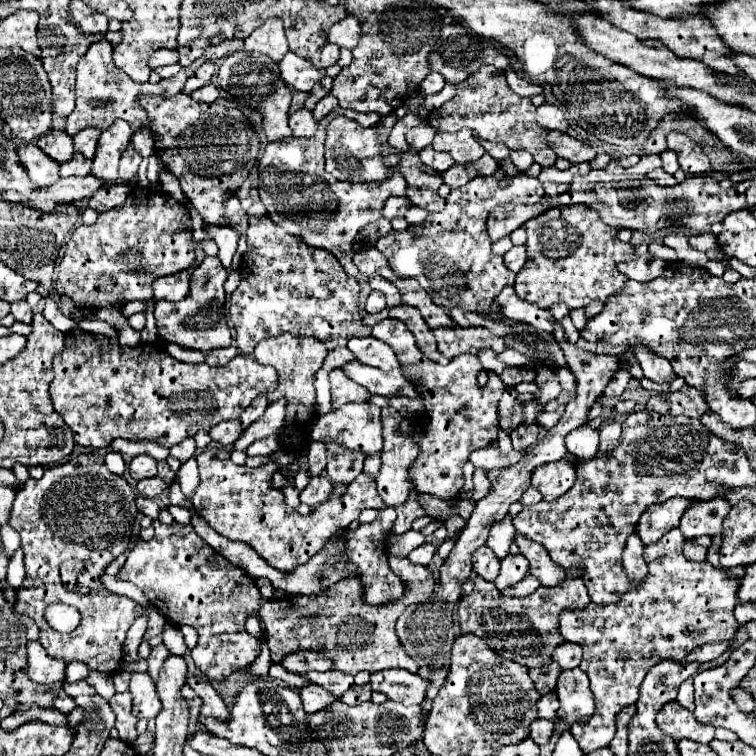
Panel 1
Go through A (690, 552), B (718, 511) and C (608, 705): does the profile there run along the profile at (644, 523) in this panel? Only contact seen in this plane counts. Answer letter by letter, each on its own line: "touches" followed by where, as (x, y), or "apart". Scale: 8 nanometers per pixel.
A: apart
B: touches (685, 511)
C: touches (662, 536)

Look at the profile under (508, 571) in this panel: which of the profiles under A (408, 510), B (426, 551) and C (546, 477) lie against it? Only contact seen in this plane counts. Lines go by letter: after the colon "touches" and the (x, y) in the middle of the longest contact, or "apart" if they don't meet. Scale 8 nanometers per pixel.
A: apart
B: apart
C: apart

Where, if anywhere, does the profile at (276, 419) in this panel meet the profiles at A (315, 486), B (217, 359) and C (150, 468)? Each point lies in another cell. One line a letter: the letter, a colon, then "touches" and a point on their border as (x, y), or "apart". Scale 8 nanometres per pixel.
A: apart
B: apart
C: apart

